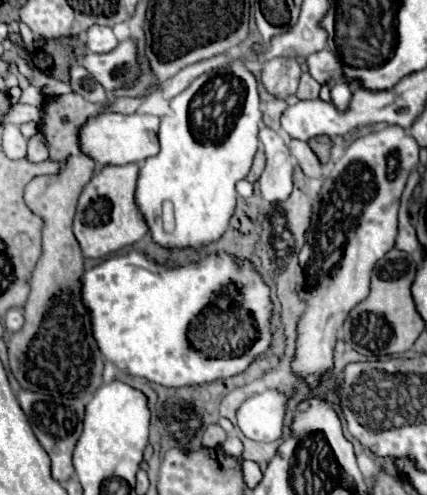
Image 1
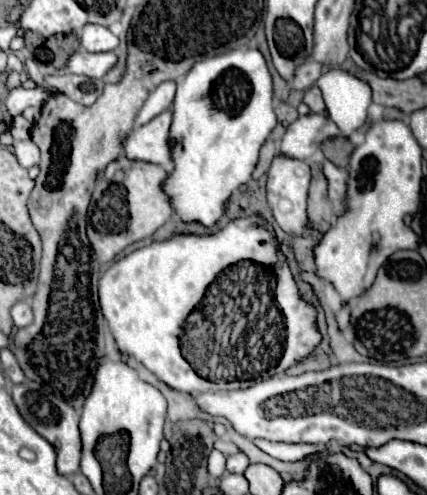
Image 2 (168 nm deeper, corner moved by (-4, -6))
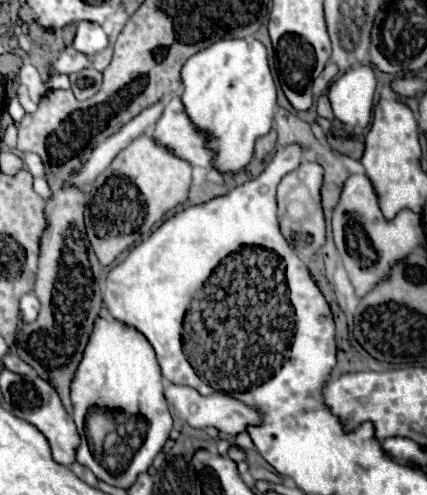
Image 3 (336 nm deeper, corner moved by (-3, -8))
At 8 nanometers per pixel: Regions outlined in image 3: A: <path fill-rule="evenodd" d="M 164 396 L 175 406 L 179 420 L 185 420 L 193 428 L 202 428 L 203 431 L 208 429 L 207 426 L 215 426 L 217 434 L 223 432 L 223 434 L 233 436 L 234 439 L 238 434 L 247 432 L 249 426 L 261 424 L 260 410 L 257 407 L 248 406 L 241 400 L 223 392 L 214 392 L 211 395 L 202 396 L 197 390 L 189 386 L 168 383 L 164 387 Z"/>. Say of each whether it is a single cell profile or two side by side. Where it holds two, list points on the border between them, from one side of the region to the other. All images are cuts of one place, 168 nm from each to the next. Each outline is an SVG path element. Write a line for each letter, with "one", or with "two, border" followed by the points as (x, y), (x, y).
A: one

